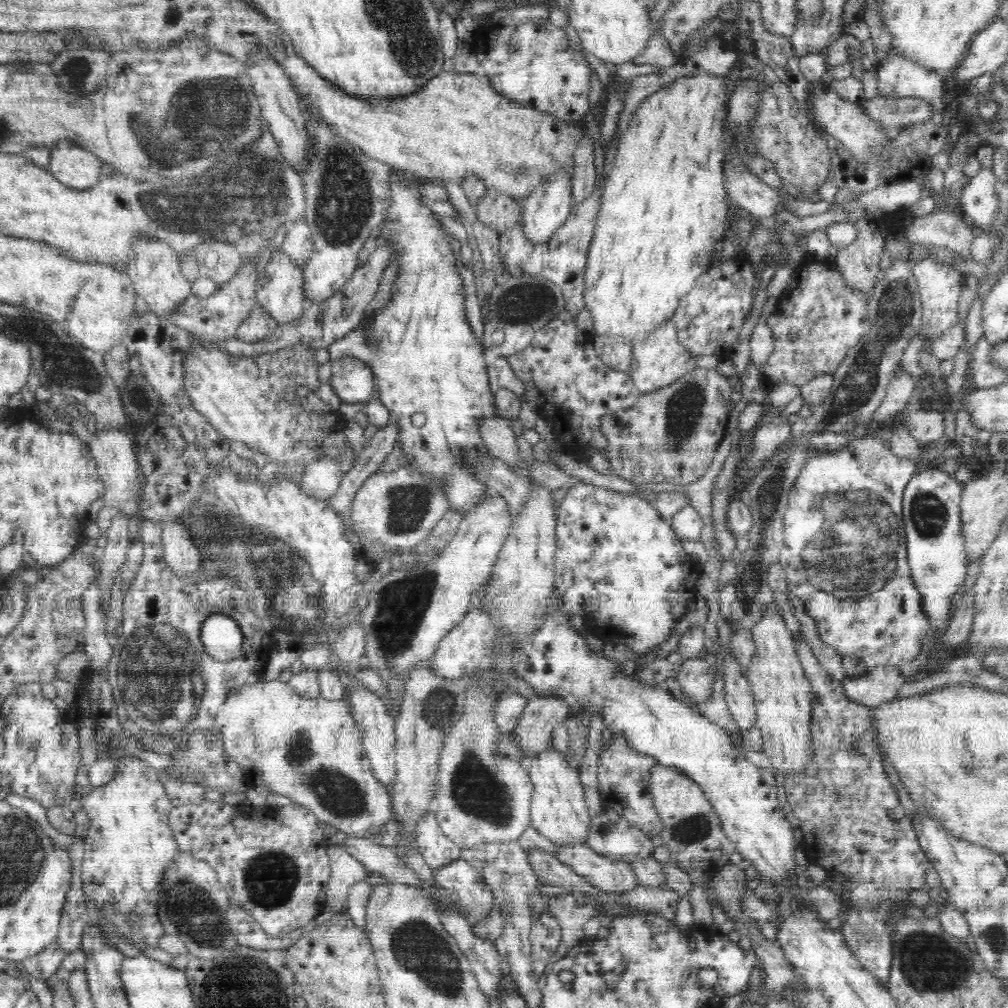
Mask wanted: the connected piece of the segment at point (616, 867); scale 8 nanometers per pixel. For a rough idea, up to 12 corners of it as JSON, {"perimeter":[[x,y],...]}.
{"perimeter":[[589,844],[558,848],[563,864],[596,889],[638,890],[627,861],[599,856]]}

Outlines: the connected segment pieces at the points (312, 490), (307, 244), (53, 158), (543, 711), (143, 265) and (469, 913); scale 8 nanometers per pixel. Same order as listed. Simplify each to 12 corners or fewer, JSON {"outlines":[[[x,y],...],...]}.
{"outlines":[[[317,460],[297,480],[302,493],[334,496],[342,482],[340,465]],[[305,220],[286,229],[279,249],[304,268],[313,251]],[[60,141],[48,171],[64,186],[92,188],[103,163],[89,150]],[[561,696],[528,700],[514,734],[529,765],[567,718]],[[154,239],[136,241],[126,273],[154,315],[191,295],[180,259]],[[468,862],[435,874],[452,912],[474,928],[494,893]]]}

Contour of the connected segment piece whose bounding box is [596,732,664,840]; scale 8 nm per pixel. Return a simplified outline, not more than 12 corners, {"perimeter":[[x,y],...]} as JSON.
{"perimeter":[[612,733],[598,756],[601,807],[650,840],[662,819],[649,788],[653,756]]}

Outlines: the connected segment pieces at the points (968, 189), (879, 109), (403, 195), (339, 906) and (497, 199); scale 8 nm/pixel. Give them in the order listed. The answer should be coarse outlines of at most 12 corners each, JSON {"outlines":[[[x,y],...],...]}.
{"outlines":[[[981,168],[956,195],[977,230],[996,220],[992,169]],[[918,97],[865,102],[864,112],[889,133],[930,119],[932,103]],[[388,178],[391,298],[335,340],[464,519],[497,416],[440,216]],[[339,844],[330,845],[325,908],[341,913],[350,889],[371,873]],[[487,189],[475,208],[501,234],[521,222],[522,202]]]}

